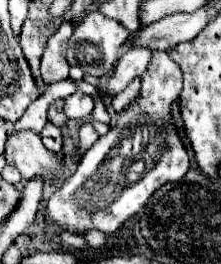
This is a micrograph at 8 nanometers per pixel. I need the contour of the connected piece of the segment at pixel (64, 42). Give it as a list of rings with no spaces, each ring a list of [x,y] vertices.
[[[62,22],[60,28],[56,30],[56,34],[50,36],[50,40],[48,40],[48,46],[46,46],[46,50],[42,54],[42,62],[40,62],[40,76],[46,86],[68,78],[70,66],[68,66],[66,51],[70,34],[72,34],[72,24]]]

